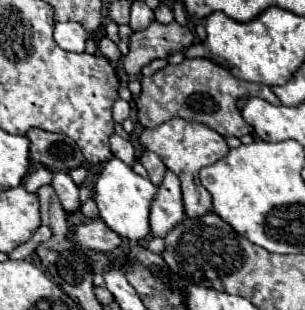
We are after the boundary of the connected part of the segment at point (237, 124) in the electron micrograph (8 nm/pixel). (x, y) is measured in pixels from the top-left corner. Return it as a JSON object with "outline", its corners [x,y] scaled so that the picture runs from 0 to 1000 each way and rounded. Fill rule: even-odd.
{"outline":[[[603,190],[590,210],[551,210],[511,229],[492,248],[466,255],[466,300],[446,319],[452,384],[479,416],[505,416],[525,397],[564,377],[603,377],[616,390],[669,397],[708,416],[728,442],[793,442],[826,429],[826,403],[813,403],[780,352],[780,319],[793,313],[852,313],[892,339],[911,339],[911,313],[892,300],[879,274],[813,268],[800,255],[767,248],[748,223],[695,203],[689,190]]]}

